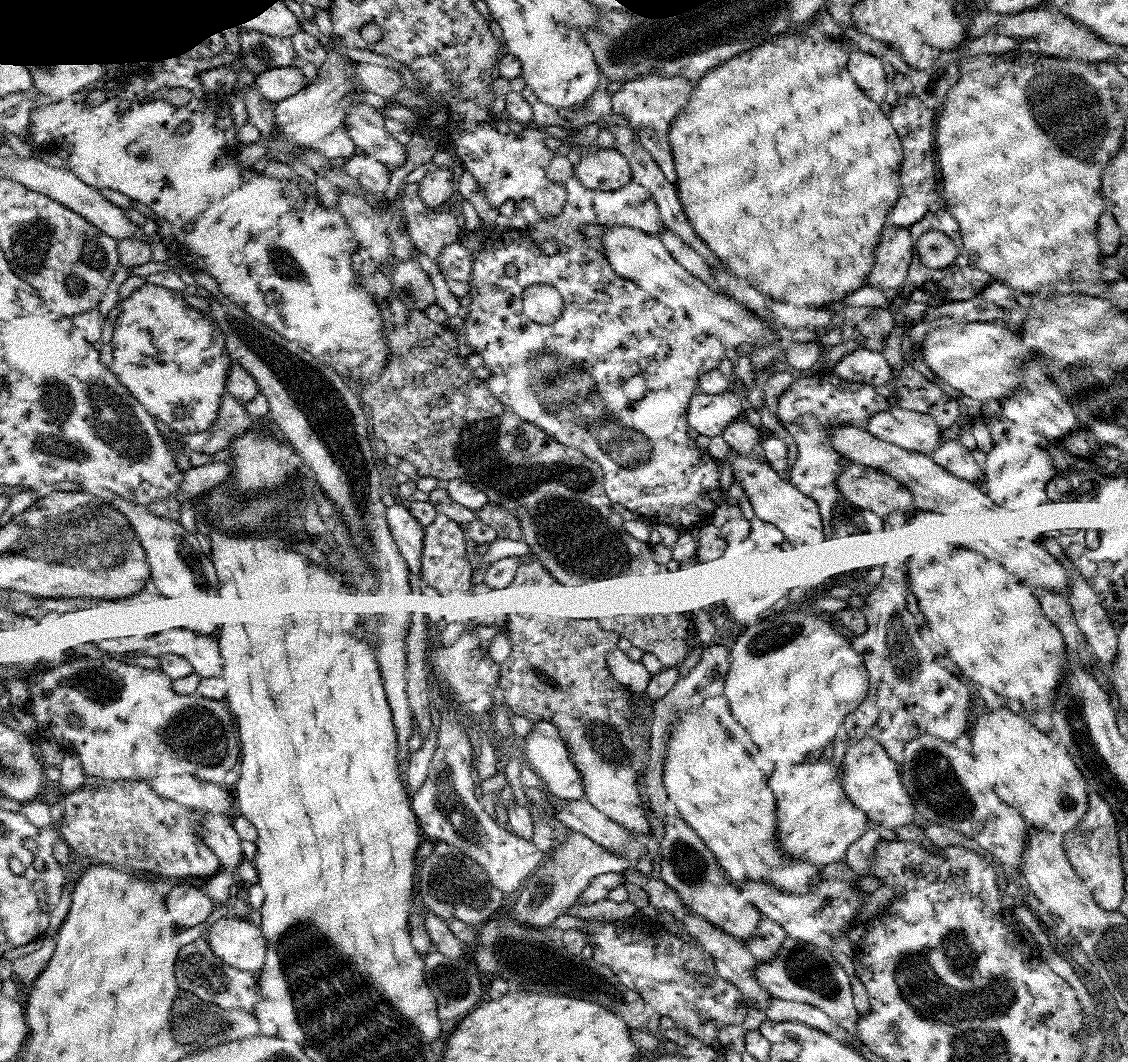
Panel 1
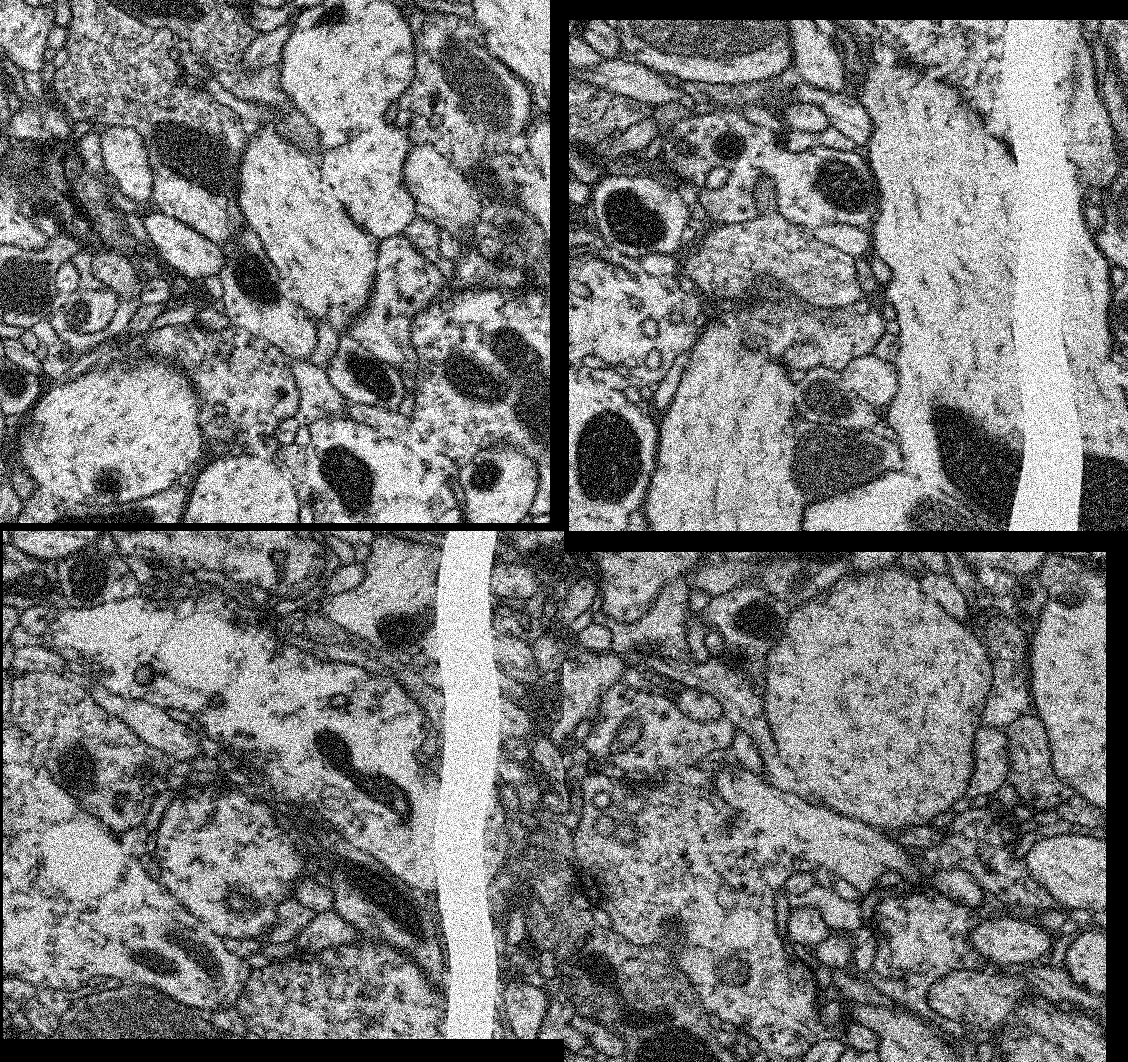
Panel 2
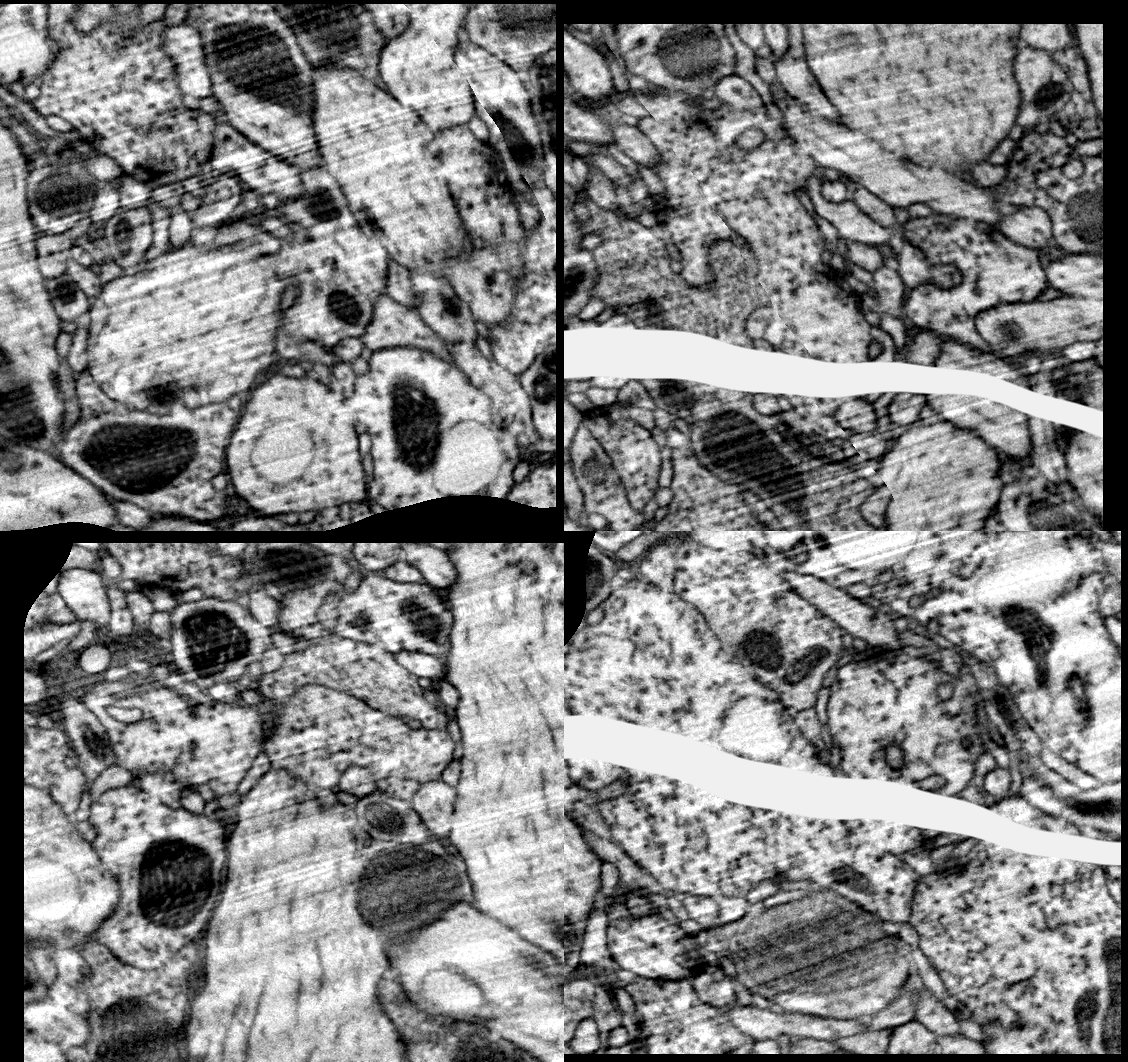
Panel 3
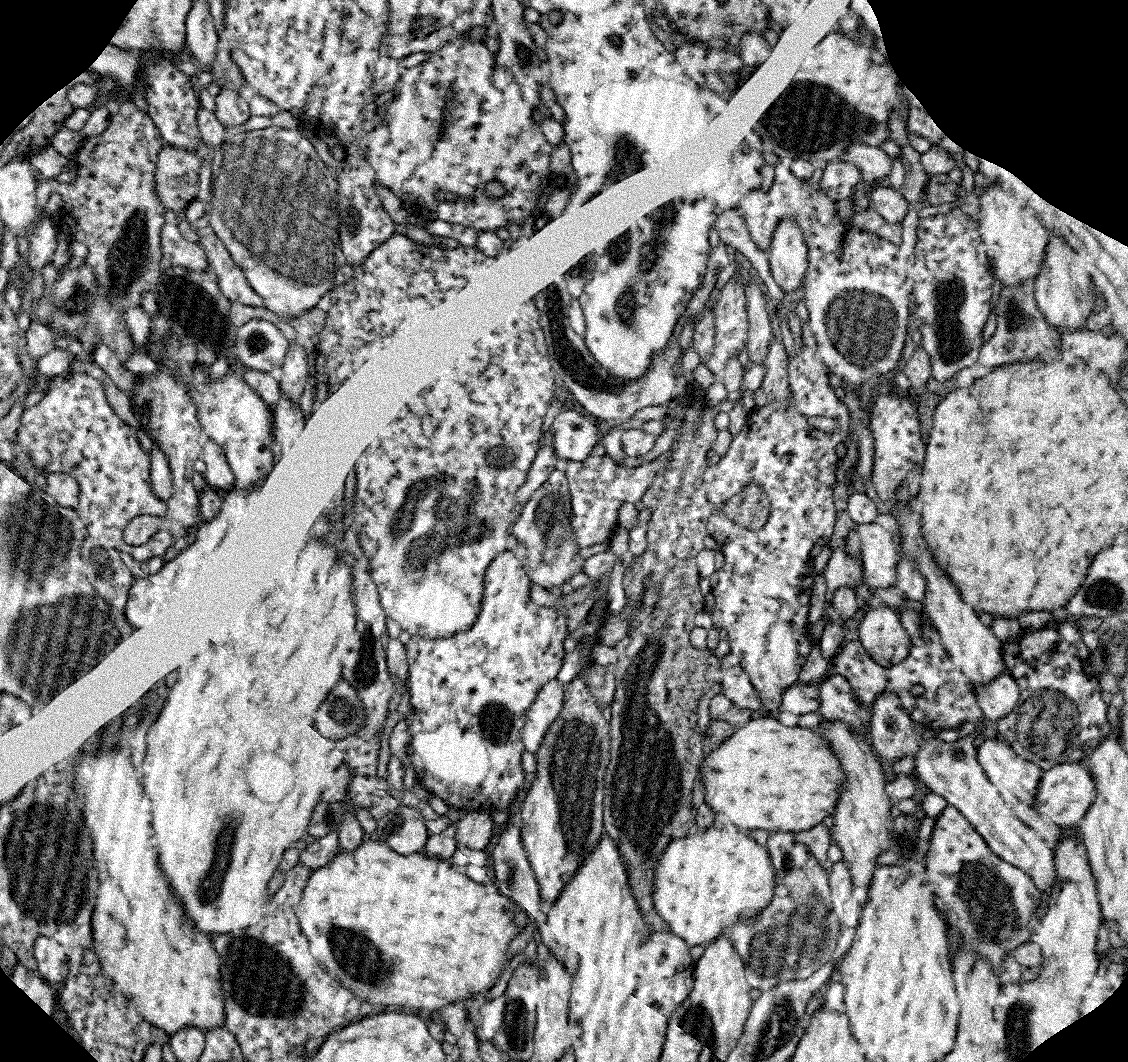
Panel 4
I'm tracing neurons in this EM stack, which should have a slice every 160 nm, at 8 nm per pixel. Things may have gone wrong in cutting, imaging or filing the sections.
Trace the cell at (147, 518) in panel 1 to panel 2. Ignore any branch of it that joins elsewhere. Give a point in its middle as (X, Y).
(817, 61)

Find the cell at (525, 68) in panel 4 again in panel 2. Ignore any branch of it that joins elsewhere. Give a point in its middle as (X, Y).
(155, 726)

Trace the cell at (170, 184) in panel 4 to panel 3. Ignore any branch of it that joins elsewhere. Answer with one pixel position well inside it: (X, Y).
(715, 987)

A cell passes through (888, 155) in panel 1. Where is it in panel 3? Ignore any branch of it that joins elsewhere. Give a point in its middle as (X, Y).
(910, 32)

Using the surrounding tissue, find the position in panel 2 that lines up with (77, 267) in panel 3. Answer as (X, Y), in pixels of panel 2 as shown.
(33, 361)

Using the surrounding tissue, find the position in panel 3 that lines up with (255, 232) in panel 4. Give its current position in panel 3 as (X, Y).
(829, 983)

